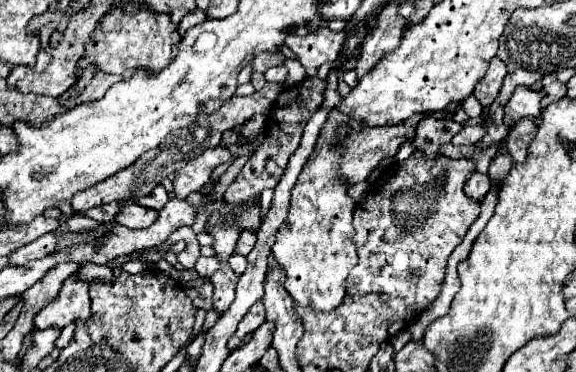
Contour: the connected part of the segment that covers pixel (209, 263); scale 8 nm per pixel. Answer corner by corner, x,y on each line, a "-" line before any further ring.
199,257
197,263
195,263
195,271
197,271
201,277
211,277
217,269
219,269
217,257

